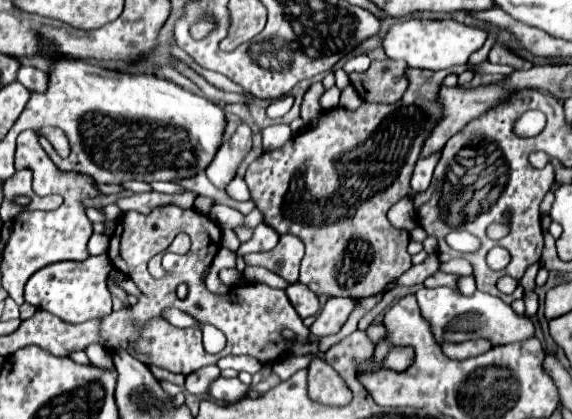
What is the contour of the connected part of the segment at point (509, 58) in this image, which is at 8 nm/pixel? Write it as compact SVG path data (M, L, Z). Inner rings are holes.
M501 44L493 46L491 52L489 52L489 62L497 62L497 64L507 64L515 70L529 70L533 64L531 62L525 62L521 58L517 58L515 54L511 54L507 48L503 48Z

